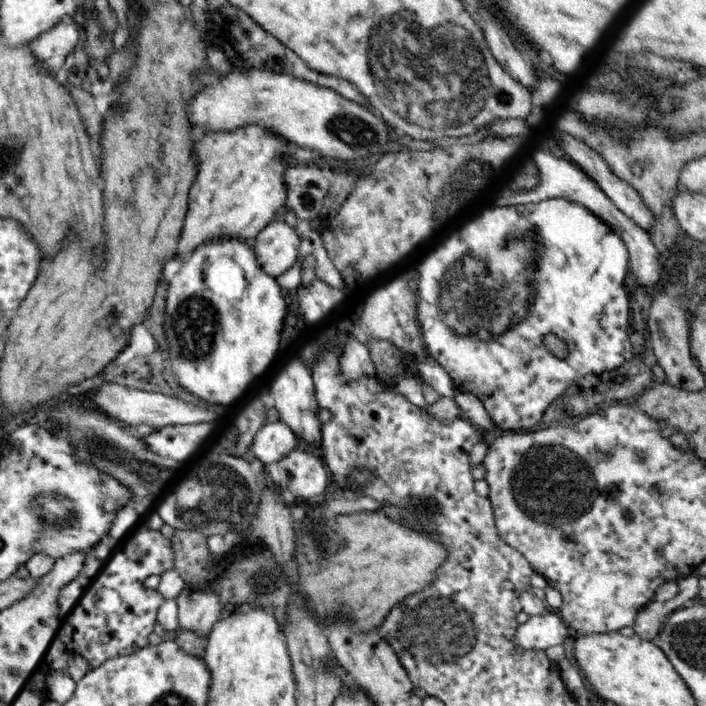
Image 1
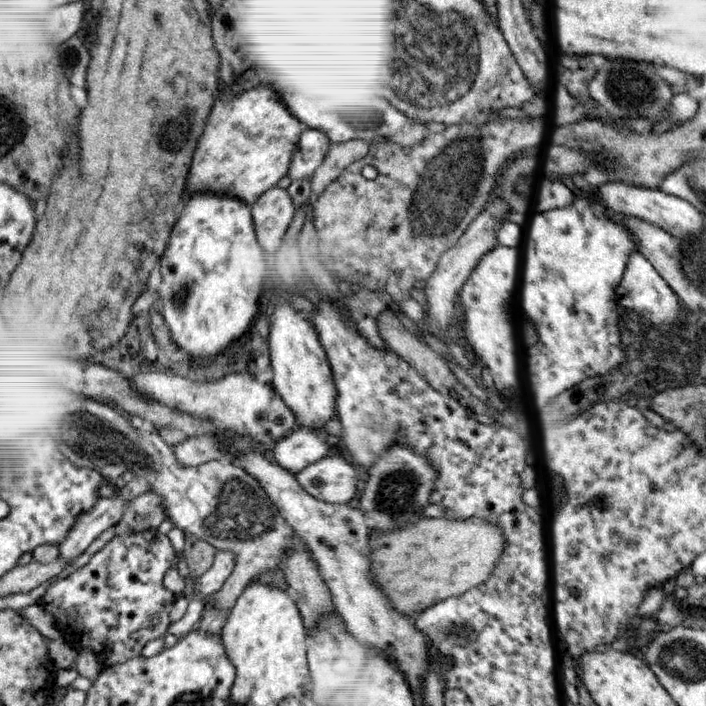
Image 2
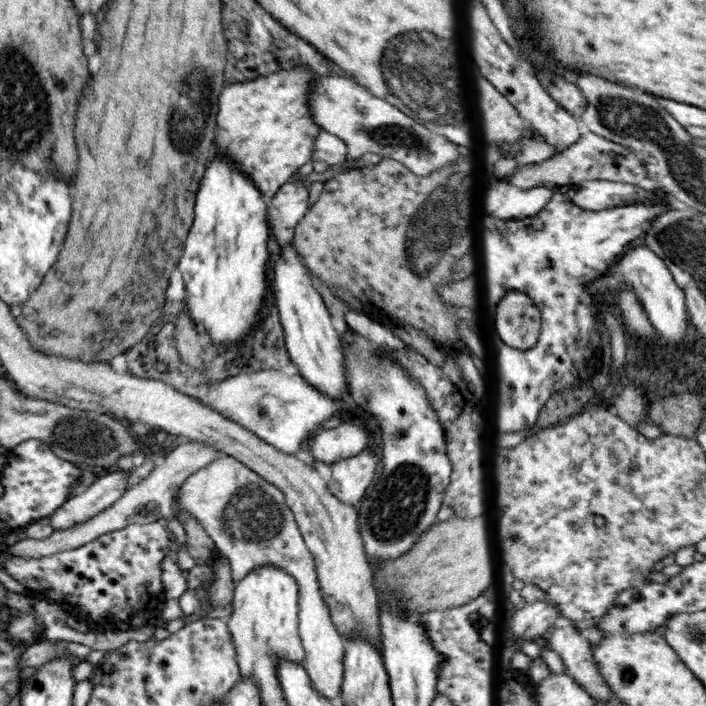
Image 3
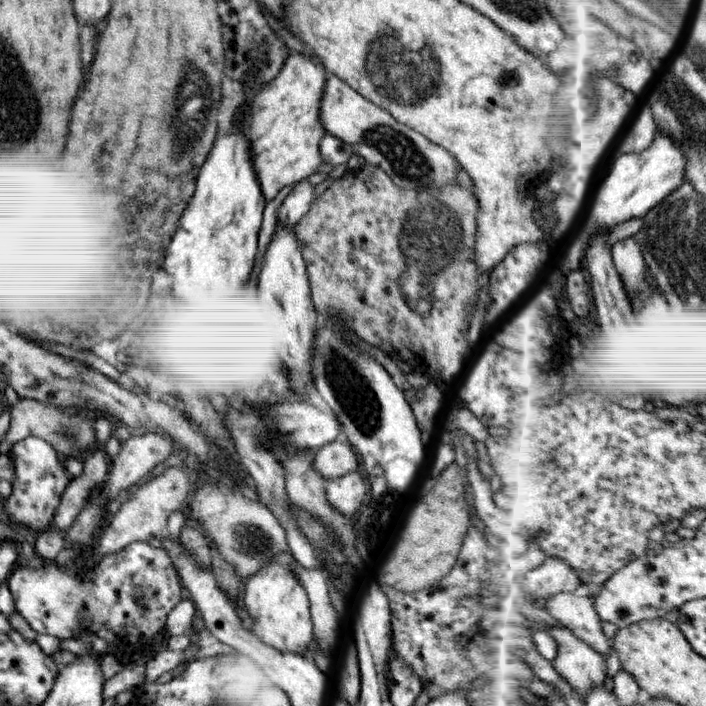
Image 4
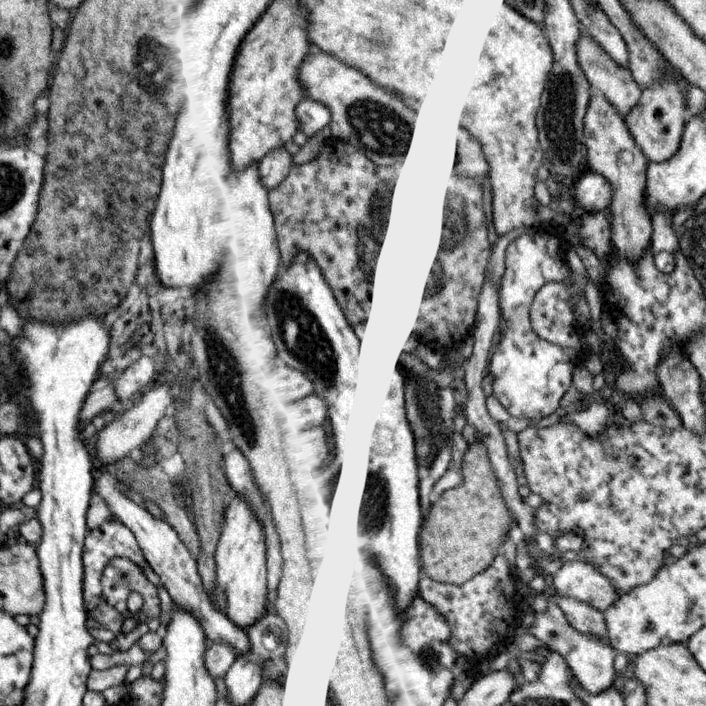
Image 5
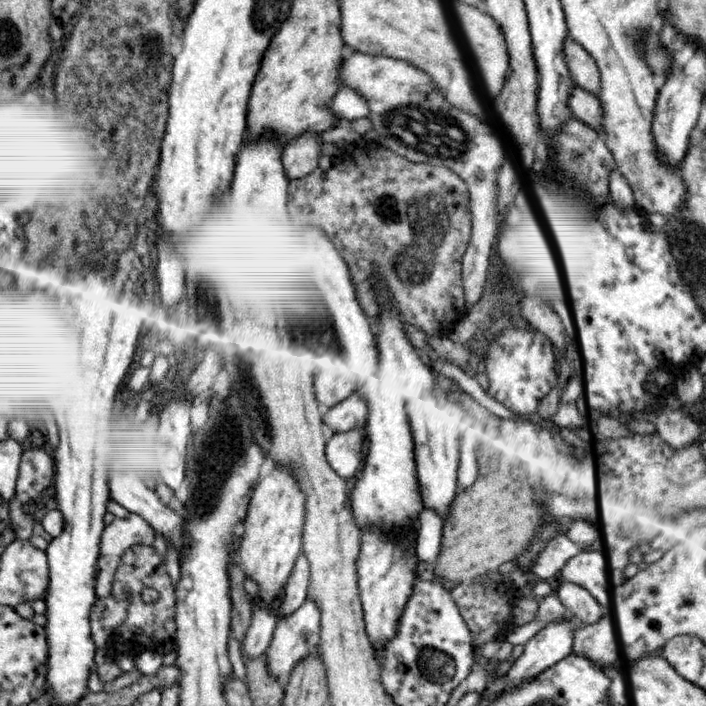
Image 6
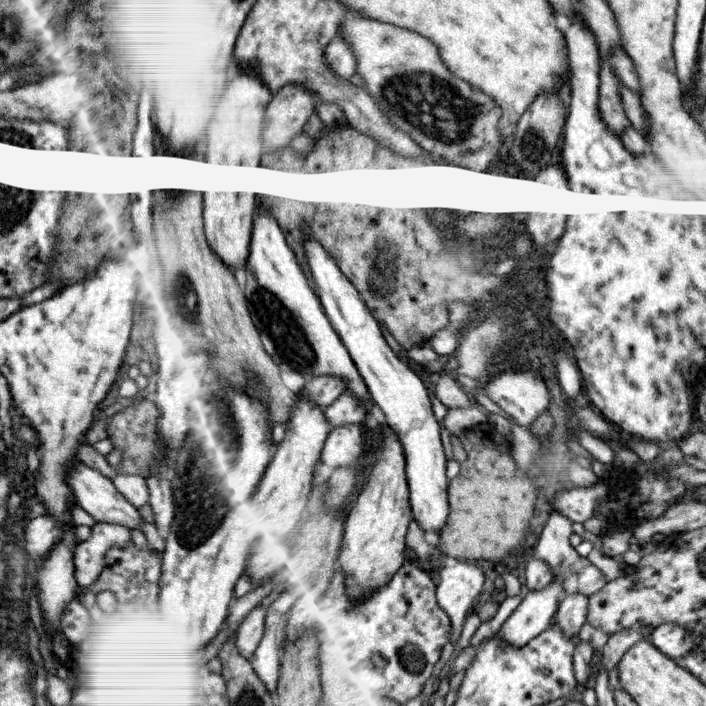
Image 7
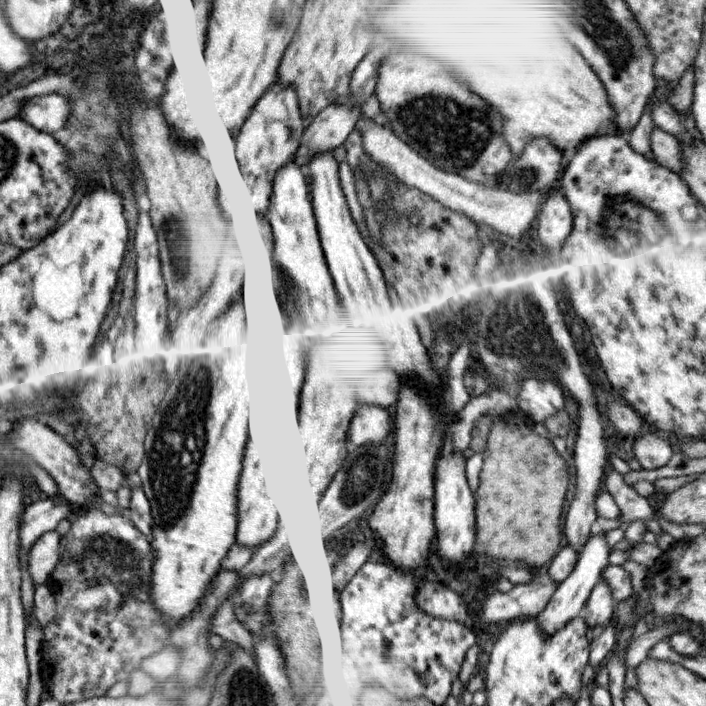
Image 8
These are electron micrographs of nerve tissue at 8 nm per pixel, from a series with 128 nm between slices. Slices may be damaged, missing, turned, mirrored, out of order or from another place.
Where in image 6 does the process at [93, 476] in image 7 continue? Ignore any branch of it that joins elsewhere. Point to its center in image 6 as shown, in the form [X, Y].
[125, 488]

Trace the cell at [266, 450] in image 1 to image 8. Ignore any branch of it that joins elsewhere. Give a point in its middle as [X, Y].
[381, 387]

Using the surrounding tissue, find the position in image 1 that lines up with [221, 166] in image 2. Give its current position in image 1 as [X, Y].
[226, 186]

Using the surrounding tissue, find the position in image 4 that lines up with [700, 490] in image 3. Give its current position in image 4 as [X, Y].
[700, 465]

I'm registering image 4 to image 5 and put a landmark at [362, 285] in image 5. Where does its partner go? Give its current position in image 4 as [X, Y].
[401, 315]

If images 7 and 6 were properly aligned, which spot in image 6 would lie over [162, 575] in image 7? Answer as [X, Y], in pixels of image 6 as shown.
[170, 558]

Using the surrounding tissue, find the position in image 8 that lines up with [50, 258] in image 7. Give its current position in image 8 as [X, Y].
[32, 218]

